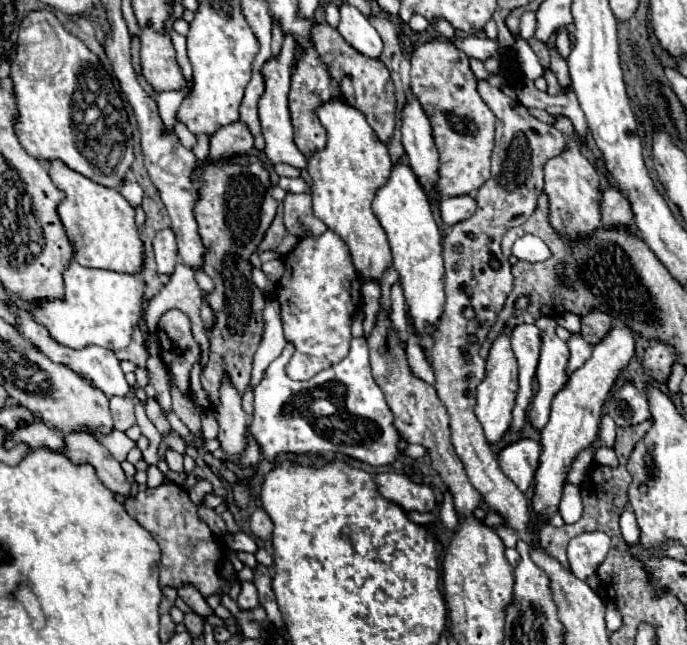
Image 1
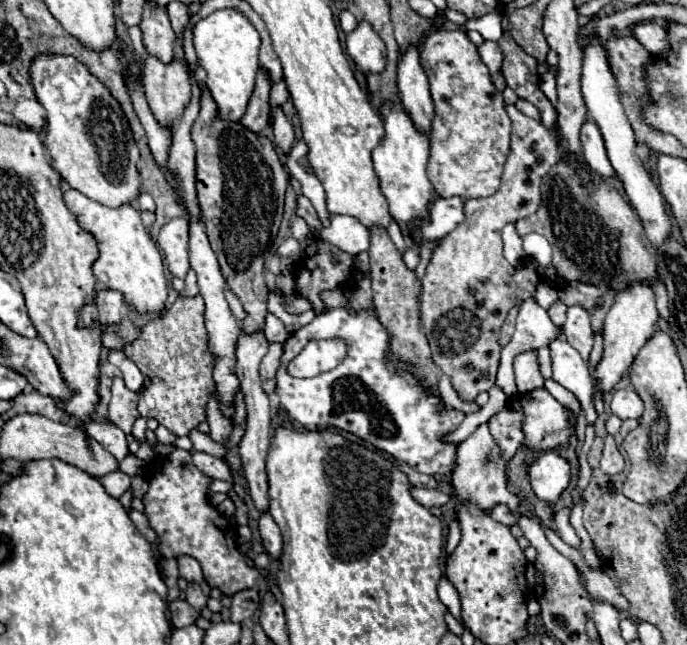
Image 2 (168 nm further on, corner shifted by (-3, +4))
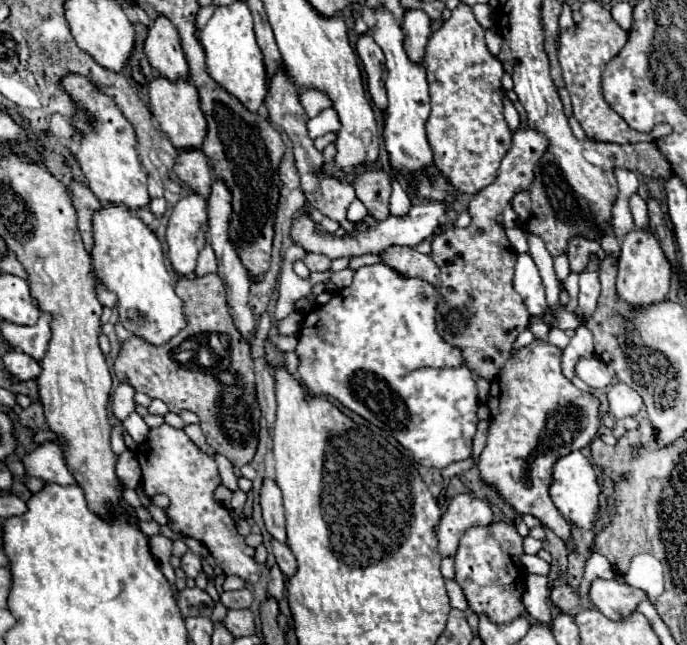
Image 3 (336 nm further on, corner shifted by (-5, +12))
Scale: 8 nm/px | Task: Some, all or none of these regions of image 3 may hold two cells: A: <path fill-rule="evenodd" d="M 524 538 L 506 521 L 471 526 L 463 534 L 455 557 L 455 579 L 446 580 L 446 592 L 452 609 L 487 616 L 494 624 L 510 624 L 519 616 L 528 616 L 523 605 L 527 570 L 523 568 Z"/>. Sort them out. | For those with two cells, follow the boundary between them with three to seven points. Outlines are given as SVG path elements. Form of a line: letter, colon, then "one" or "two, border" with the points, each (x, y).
A: two, border (455, 579), (454, 581), (462, 589), (468, 610)

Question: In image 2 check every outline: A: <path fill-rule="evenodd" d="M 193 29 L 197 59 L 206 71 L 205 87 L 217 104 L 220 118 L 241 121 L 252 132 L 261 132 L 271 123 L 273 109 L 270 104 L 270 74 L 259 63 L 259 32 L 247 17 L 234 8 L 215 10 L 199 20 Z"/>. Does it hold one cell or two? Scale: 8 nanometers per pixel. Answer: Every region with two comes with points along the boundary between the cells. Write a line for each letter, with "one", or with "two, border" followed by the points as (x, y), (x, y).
A: two, border (259, 64), (250, 98), (240, 120)

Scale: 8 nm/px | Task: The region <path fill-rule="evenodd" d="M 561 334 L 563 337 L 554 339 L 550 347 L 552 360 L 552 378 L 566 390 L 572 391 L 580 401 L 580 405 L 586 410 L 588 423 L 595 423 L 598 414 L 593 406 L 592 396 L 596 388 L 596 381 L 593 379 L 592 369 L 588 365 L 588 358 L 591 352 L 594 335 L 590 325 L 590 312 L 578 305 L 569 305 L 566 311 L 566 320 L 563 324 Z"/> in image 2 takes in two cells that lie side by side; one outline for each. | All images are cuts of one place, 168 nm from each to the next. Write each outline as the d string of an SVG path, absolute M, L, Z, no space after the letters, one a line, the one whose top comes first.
M569 305L561 334L579 355L588 361L594 335L590 325L590 312L578 305Z
M559 337L548 344L552 360L552 378L566 390L572 391L586 410L588 423L595 423L598 414L593 406L592 396L596 388L592 369L579 352L566 339Z

